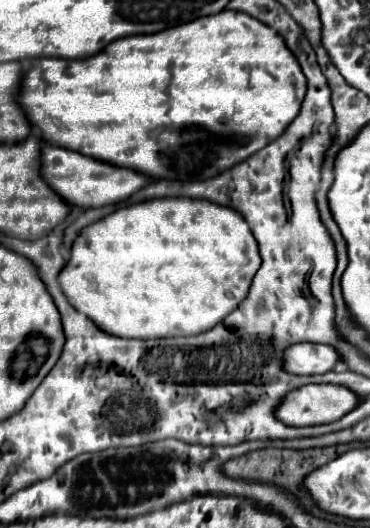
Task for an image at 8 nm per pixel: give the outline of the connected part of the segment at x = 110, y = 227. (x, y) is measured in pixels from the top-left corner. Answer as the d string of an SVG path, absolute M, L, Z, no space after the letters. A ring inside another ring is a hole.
M156 198L156 200L146 200L146 202L138 202L138 204L120 208L108 214L106 218L86 226L74 240L72 252L70 252L68 262L64 264L64 270L60 270L60 284L68 300L76 306L76 310L88 316L106 334L116 334L118 338L138 338L138 340L168 338L168 336L196 336L196 334L210 330L218 322L222 322L246 298L252 278L260 268L260 262L262 260L258 254L258 244L246 220L240 214L236 214L236 210L218 206L206 200L194 200L194 198Z

